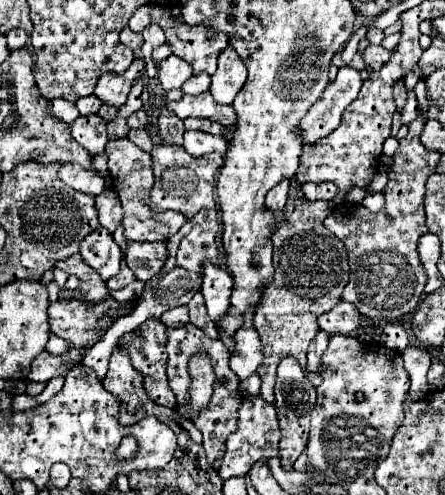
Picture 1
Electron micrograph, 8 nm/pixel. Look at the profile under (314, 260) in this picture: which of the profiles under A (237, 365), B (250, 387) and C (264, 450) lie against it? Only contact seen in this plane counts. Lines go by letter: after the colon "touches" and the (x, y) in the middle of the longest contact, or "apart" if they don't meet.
A: touches (259, 340)
B: touches (260, 381)
C: touches (265, 400)

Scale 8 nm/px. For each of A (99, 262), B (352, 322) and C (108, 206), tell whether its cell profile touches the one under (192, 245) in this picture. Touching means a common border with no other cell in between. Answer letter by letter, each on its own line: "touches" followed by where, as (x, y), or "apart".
A: apart
B: apart
C: apart

